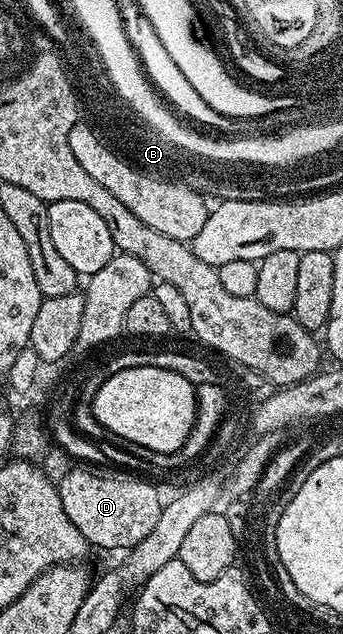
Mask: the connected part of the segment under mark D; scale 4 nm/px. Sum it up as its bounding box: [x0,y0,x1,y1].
[59,469,162,552]

